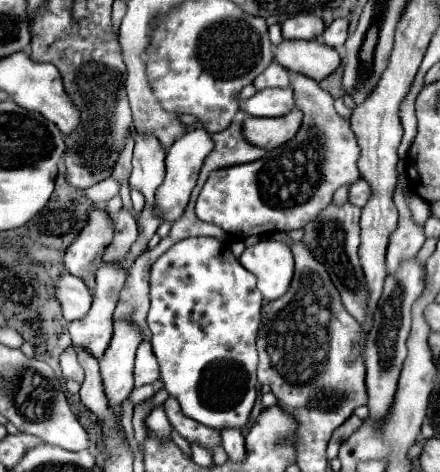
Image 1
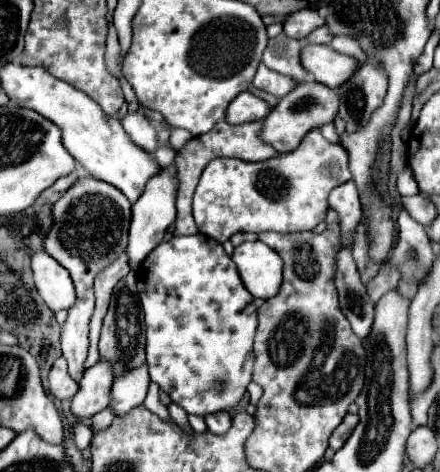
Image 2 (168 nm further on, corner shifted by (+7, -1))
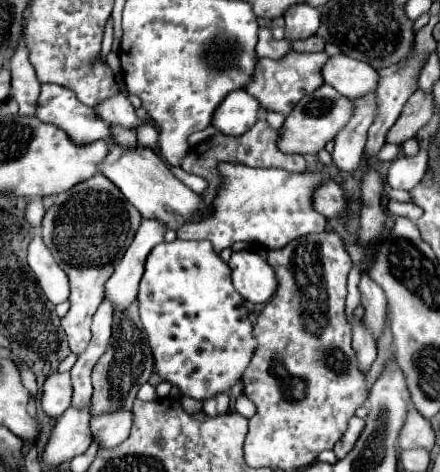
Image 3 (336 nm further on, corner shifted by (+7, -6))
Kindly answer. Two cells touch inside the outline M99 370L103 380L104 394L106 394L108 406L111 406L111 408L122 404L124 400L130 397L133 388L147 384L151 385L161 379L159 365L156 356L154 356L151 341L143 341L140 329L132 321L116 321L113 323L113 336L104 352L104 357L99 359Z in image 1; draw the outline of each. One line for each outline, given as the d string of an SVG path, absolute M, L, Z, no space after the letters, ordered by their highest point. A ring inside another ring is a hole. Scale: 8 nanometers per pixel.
M116 321L113 323L113 336L104 352L104 357L99 359L99 370L104 385L104 394L111 408L120 405L130 397L134 387L134 368L136 349L142 343L140 329L132 321Z
M142 341L135 354L134 387L151 385L159 379L161 379L159 365L151 341Z

